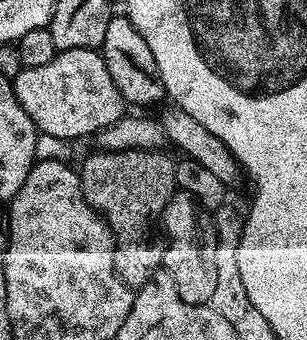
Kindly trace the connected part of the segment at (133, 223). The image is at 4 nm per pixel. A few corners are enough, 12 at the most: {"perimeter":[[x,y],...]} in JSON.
{"perimeter":[[101,149],[79,165],[85,202],[137,291],[162,268],[177,189],[156,149]]}

